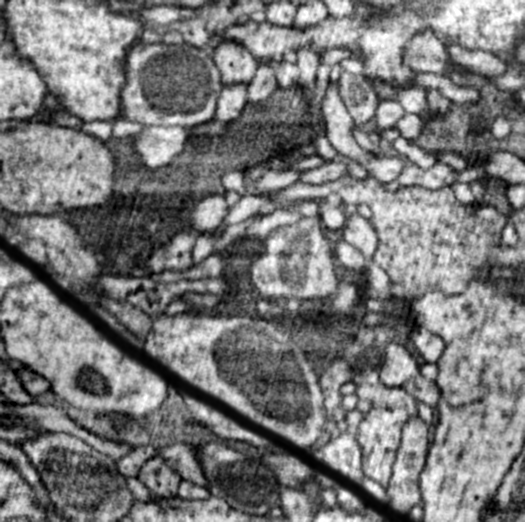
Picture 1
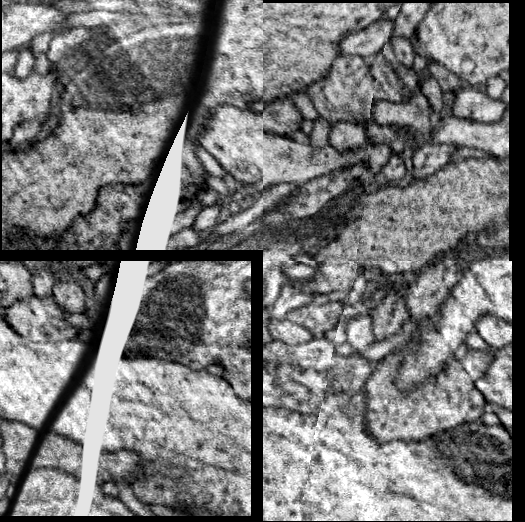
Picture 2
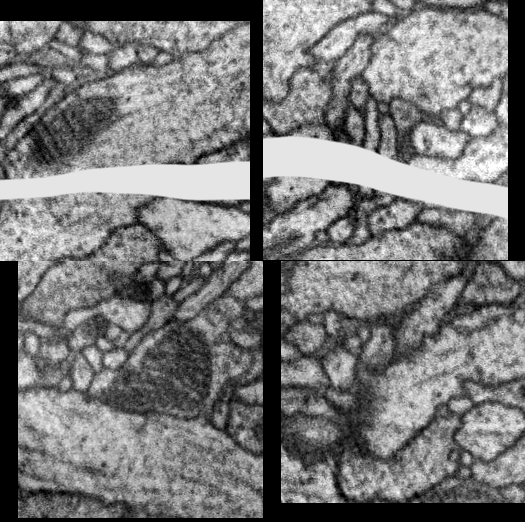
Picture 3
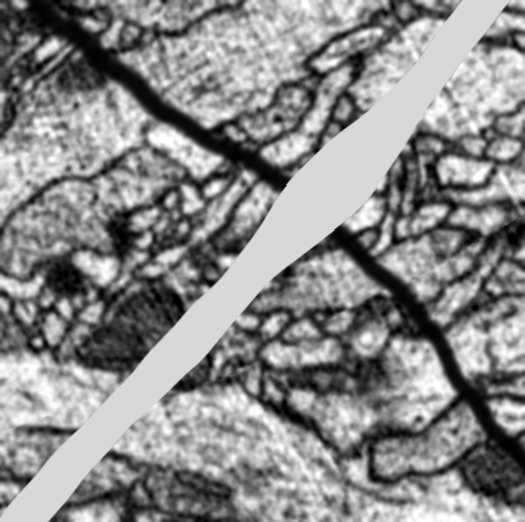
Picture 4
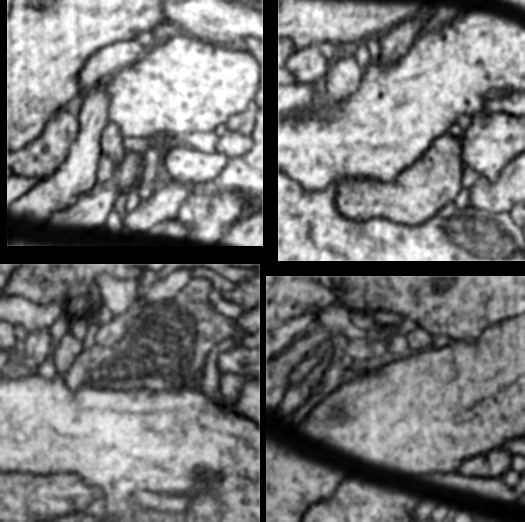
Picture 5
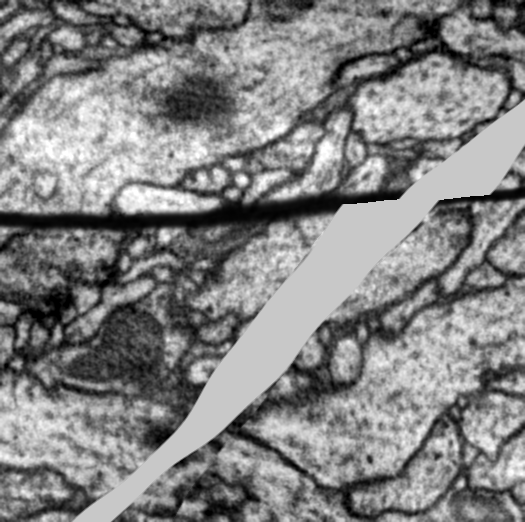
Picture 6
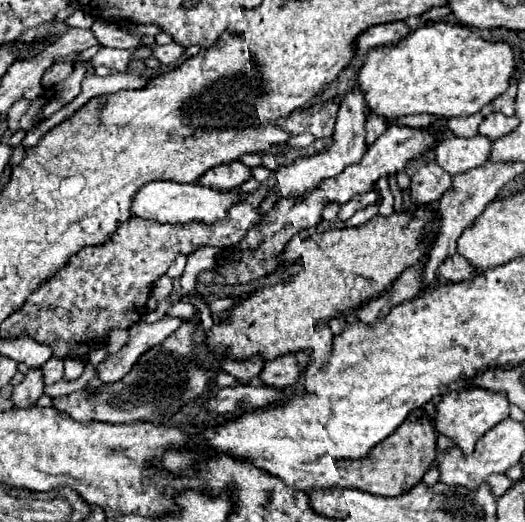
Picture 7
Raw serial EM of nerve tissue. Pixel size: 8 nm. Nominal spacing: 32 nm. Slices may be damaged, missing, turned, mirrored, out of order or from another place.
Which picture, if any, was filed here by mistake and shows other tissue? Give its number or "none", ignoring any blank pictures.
1

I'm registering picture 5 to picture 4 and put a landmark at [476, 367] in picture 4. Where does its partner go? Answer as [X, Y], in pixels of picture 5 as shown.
[470, 80]

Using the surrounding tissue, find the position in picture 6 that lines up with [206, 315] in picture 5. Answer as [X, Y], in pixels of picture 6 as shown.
[174, 323]

